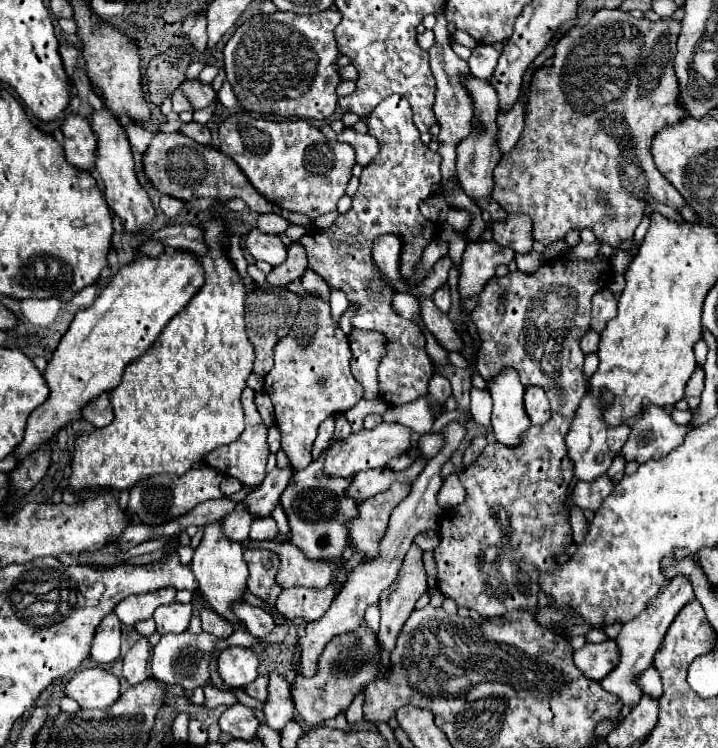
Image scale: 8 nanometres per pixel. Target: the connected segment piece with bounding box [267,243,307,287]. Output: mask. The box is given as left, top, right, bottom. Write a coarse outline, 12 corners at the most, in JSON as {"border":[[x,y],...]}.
{"border":[[291,243],[287,259],[273,267],[267,283],[285,287],[303,277],[307,255]]}

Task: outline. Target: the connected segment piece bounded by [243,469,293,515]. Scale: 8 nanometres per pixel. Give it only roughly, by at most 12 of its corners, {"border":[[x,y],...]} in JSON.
{"border":[[273,469],[243,503],[269,515],[287,487],[291,471]]}

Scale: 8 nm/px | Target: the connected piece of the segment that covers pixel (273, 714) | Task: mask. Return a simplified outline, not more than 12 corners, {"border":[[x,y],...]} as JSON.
{"border":[[269,673],[267,725],[275,731],[295,719],[289,681]]}

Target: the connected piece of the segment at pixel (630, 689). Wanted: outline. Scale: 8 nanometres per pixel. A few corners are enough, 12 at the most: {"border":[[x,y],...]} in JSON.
{"border":[[675,577],[615,639],[619,665],[601,687],[631,709],[637,677],[653,663],[669,625],[693,601]]}

